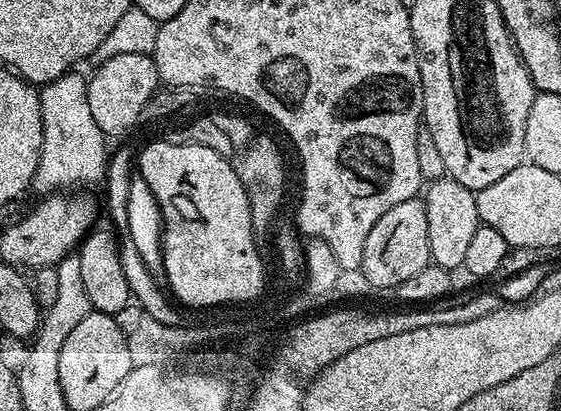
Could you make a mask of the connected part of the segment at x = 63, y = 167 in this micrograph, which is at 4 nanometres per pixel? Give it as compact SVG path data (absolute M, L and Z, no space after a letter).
M73 70L56 81L47 82L39 93L44 140L31 187L42 196L68 190L68 187L78 184L101 183L105 179L110 155L106 150L108 140L100 132L89 109L87 77L78 73Z

